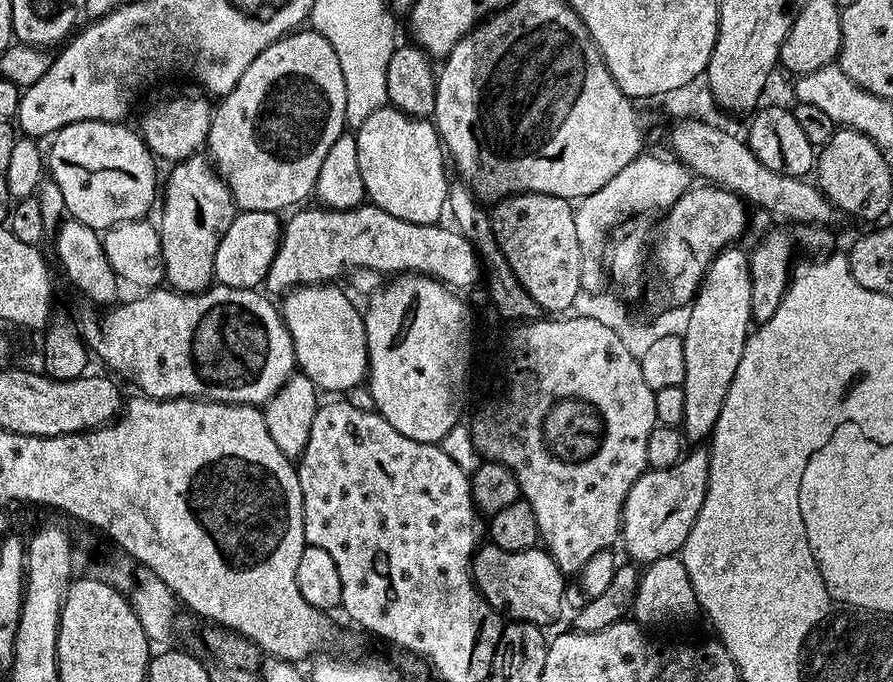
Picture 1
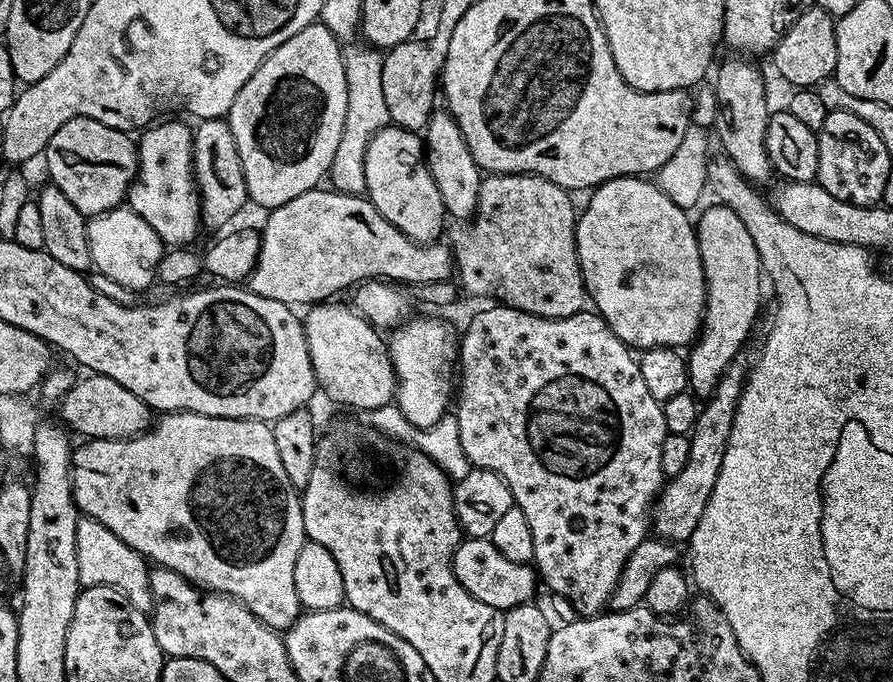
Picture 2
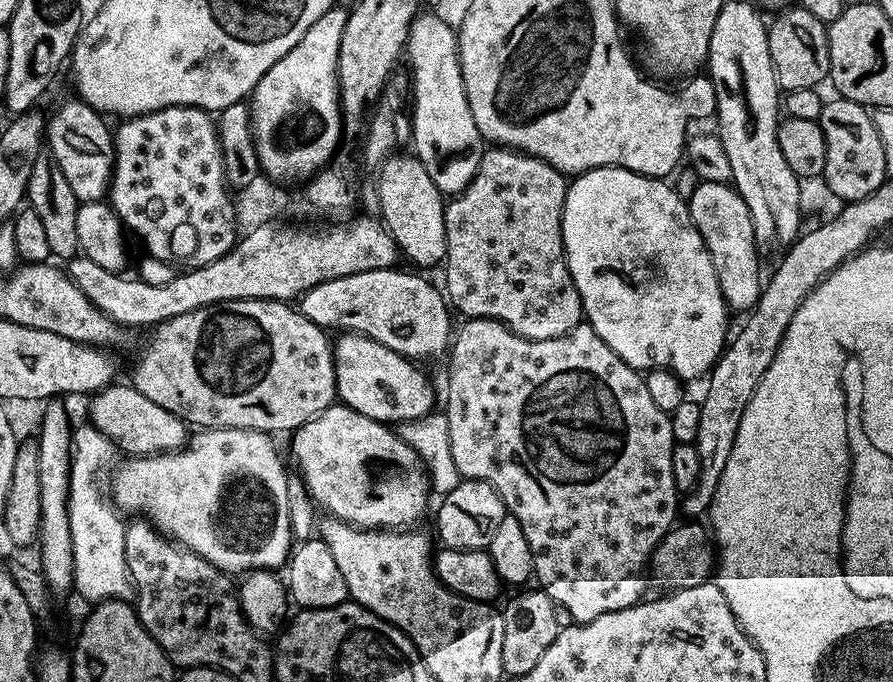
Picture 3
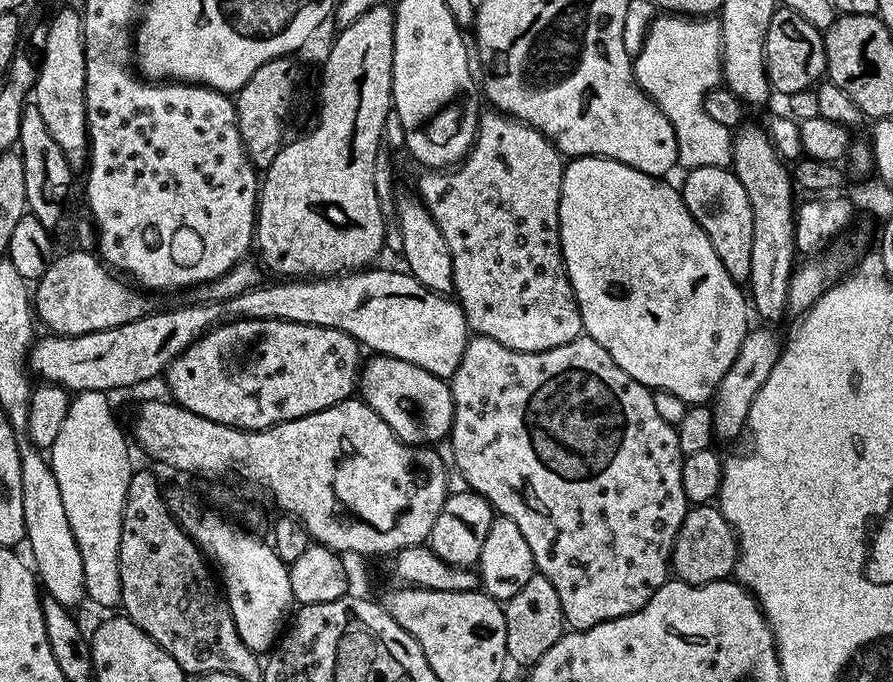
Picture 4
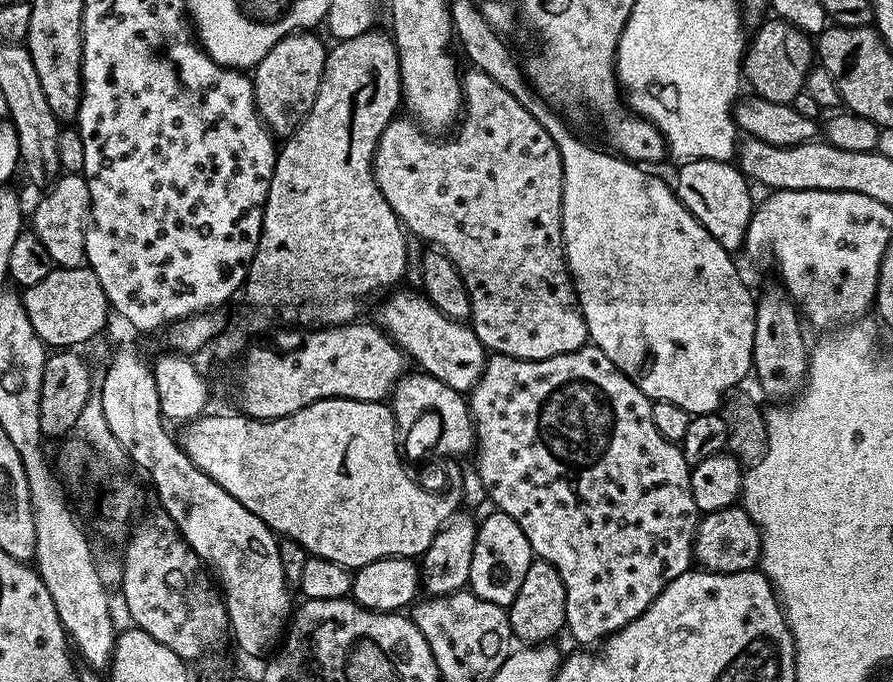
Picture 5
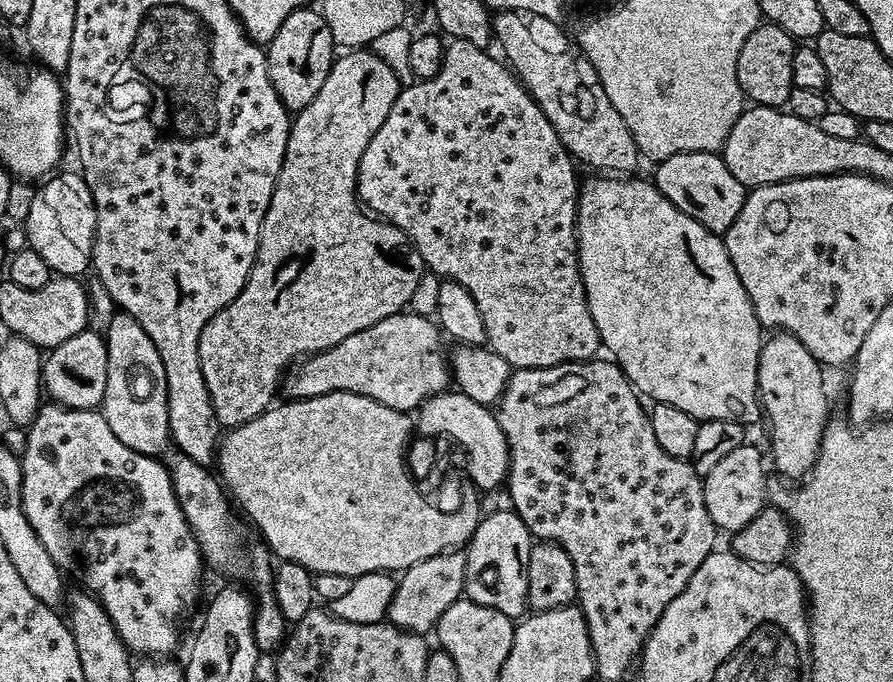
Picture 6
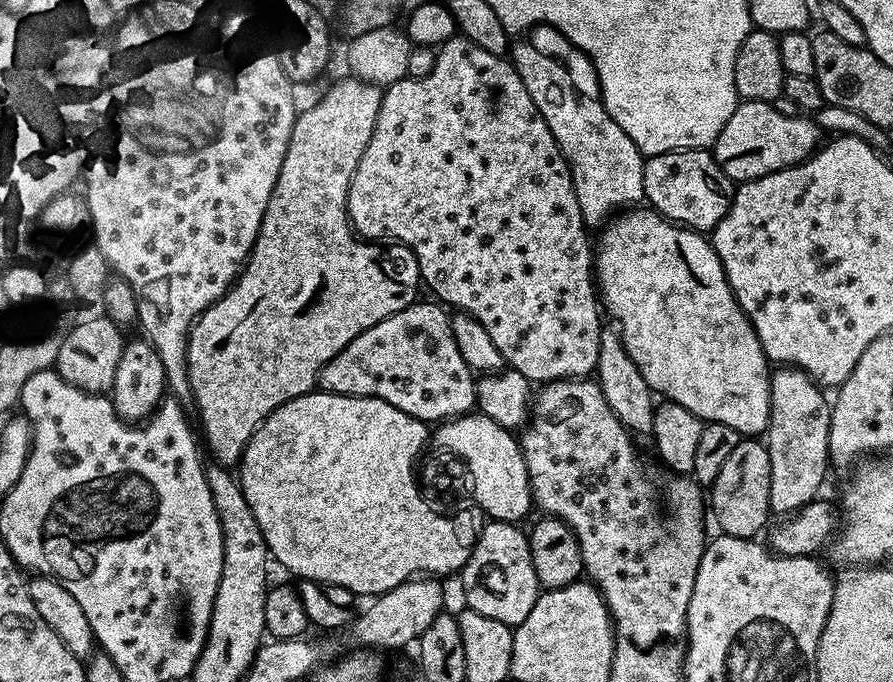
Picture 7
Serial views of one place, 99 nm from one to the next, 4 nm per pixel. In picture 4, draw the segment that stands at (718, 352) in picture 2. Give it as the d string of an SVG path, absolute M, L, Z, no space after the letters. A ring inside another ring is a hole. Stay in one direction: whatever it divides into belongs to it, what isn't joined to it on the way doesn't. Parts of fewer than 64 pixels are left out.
M702 166L691 169L687 175L682 187L684 205L710 238L718 259L726 266L726 274L738 282L747 281L754 247L754 214L750 210L750 198L746 198L746 186L728 168Z

